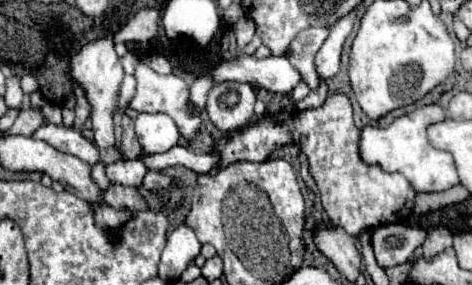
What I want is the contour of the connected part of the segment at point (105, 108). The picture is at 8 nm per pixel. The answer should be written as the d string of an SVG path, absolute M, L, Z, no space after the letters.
M104 37L96 39L92 43L82 45L70 59L70 77L76 85L80 85L86 91L86 99L90 103L90 121L94 131L94 143L98 149L114 147L114 113L118 109L118 89L122 85L122 63L118 55L114 53L114 39Z

